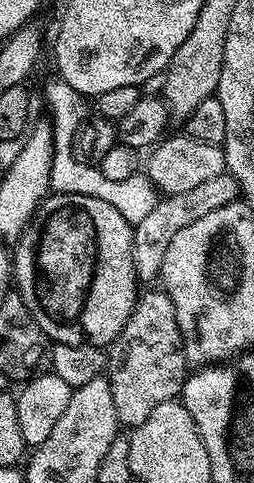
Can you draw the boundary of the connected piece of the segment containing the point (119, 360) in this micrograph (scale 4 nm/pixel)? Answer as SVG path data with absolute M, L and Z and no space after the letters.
M143 290L138 296L138 302L132 309L132 317L124 325L108 351L108 378L112 385L112 401L116 404L116 417L123 428L133 429L152 414L156 405L164 405L164 401L178 399L182 394L182 386L188 374L188 364L180 325L176 323L176 308L172 305L172 297L165 290Z

